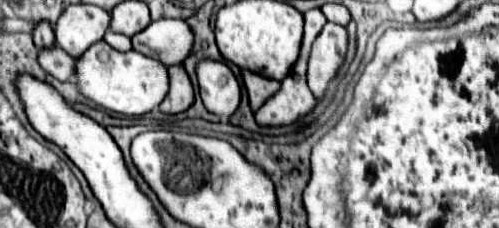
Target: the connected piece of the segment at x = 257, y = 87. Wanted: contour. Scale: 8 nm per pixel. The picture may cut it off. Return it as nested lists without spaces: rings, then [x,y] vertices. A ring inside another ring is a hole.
[[[242,69],[242,79],[244,79],[246,91],[248,91],[248,99],[250,99],[252,111],[258,111],[258,107],[268,97],[272,97],[278,91],[278,87],[280,87],[278,81],[268,79],[268,77],[260,77],[258,73],[252,73],[248,69]]]

